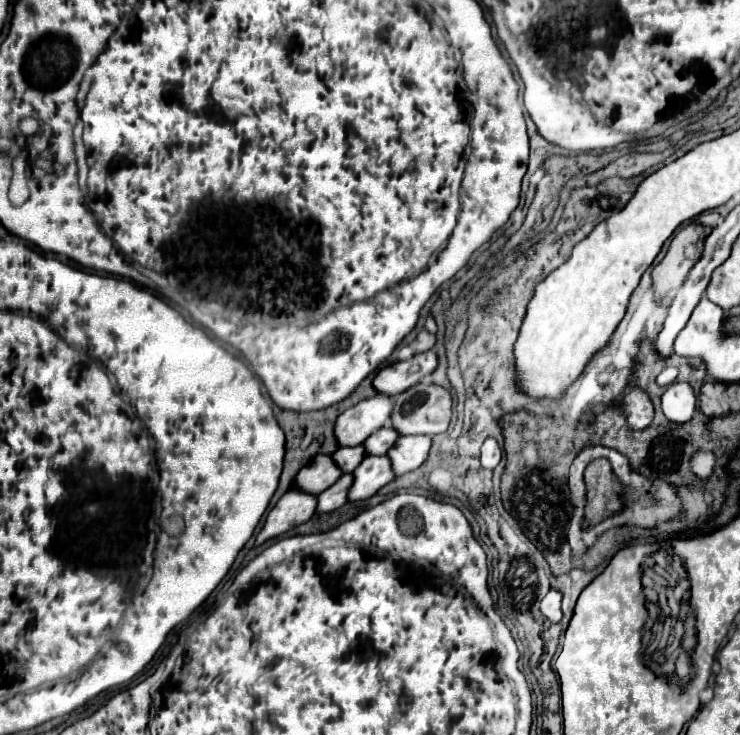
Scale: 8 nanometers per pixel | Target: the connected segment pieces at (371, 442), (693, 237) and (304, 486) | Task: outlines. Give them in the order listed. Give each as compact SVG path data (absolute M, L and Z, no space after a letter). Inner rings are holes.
M386 426L386 428L380 428L376 430L366 442L364 442L364 456L384 456L396 442L398 434L394 428Z
M704 212L676 230L664 260L652 270L658 302L668 294L668 290L680 288L684 276L700 260L704 250L704 240L716 226L718 218L720 216L716 212Z
M314 456L310 464L306 464L294 480L294 488L318 496L326 488L330 488L342 476L340 468L332 462L330 456Z

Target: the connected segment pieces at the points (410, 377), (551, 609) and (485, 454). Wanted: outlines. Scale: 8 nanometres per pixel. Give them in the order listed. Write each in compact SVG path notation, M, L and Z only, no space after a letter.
M432 350L416 354L410 360L394 362L394 364L380 368L378 374L372 378L372 386L378 394L396 396L396 394L408 390L410 386L418 384L424 376L432 374L436 364L438 364L438 360Z
M550 588L550 592L544 596L542 604L540 604L540 612L550 620L550 622L560 622L562 618L562 610L560 610L560 602L562 602L562 594L554 588Z
M488 438L482 444L482 466L494 470L500 460L502 460L502 448L498 446L498 442L494 438Z

